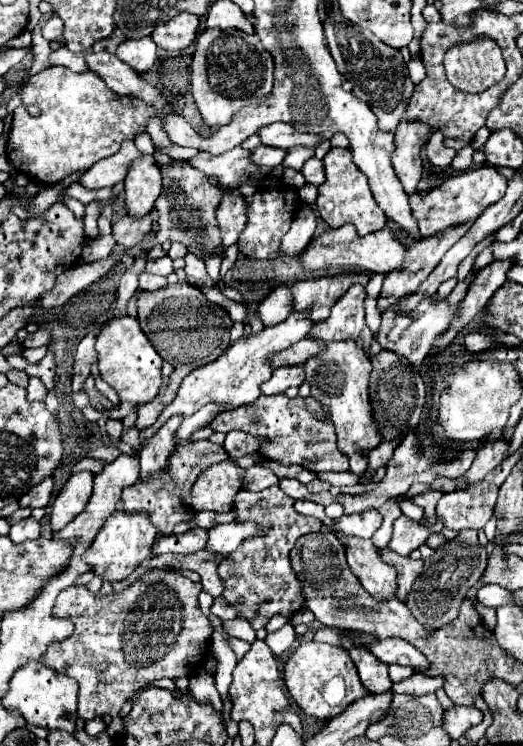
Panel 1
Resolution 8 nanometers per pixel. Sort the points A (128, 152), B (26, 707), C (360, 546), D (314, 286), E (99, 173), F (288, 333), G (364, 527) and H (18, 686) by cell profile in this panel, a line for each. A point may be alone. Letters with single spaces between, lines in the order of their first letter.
A E
B H
C
D
F
G

